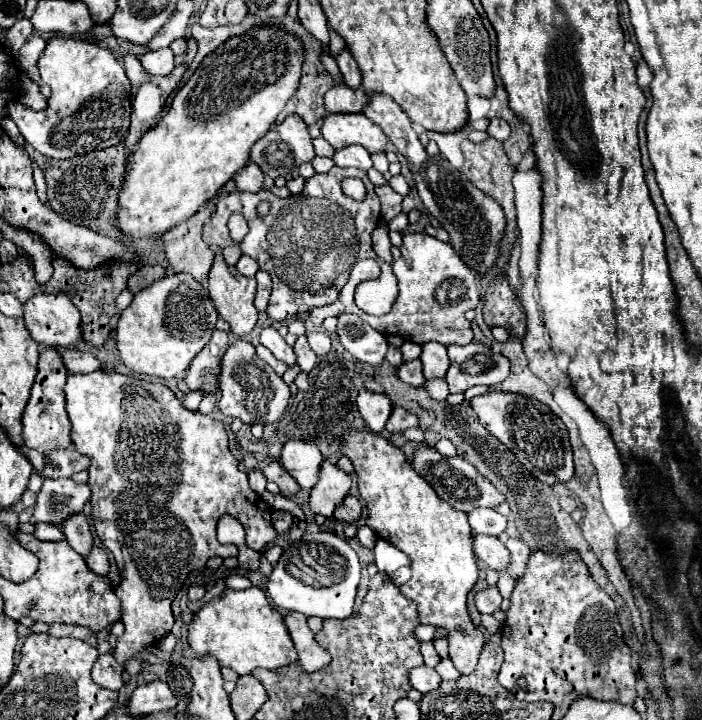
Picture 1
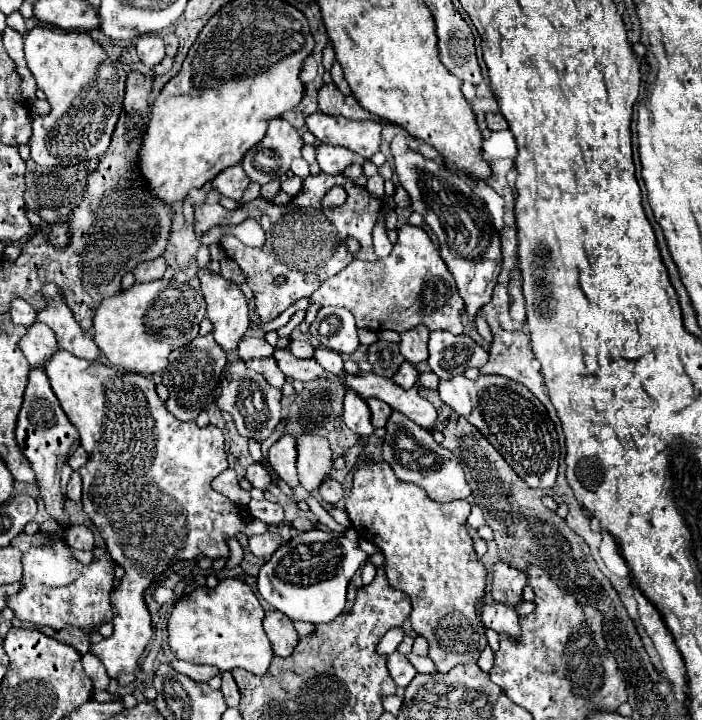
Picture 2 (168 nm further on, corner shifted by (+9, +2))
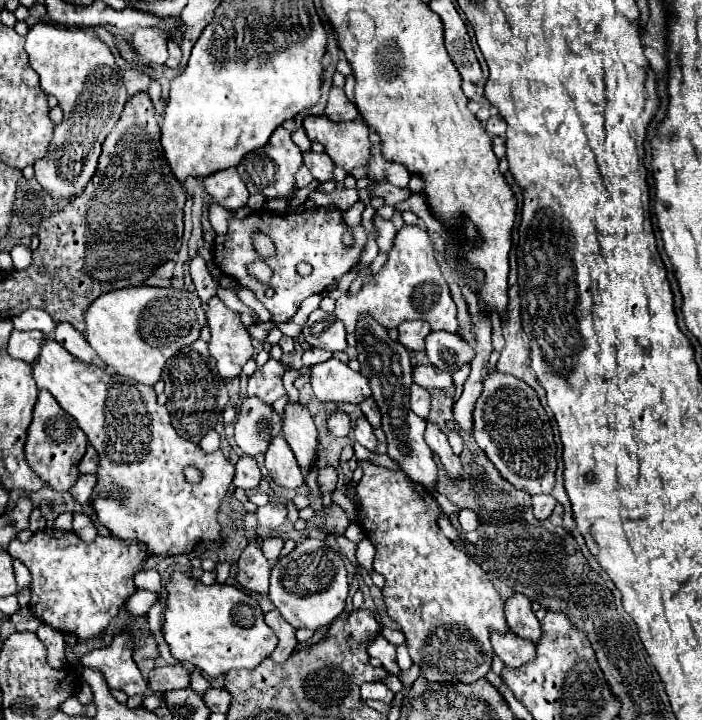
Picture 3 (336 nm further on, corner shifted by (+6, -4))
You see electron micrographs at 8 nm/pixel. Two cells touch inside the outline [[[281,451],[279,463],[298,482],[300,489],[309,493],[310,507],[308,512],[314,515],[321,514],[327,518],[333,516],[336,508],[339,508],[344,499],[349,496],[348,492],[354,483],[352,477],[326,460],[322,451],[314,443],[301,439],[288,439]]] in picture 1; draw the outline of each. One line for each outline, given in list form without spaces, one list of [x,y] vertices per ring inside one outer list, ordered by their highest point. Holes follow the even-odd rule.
[[[288,439],[281,451],[279,463],[298,482],[300,489],[309,493],[320,478],[325,459],[322,451],[316,444],[301,439]]]
[[[324,459],[320,467],[318,484],[309,492],[309,511],[314,515],[321,514],[330,518],[336,508],[343,504],[349,496],[350,487],[354,482],[346,472]]]

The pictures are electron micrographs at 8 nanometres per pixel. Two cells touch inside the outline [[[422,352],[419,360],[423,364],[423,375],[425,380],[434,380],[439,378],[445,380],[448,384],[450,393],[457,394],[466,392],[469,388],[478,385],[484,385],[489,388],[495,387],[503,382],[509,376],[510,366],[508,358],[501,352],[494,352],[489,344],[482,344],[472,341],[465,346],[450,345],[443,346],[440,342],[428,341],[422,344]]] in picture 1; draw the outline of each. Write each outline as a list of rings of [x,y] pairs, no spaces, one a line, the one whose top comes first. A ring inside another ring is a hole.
[[[428,341],[421,346],[422,352],[419,360],[423,364],[425,380],[434,380],[434,378],[445,380],[450,364],[447,347],[436,341]]]
[[[472,341],[465,346],[447,347],[450,364],[445,381],[450,393],[464,393],[478,385],[495,387],[509,376],[508,358],[501,352],[494,352],[490,346],[490,343]]]

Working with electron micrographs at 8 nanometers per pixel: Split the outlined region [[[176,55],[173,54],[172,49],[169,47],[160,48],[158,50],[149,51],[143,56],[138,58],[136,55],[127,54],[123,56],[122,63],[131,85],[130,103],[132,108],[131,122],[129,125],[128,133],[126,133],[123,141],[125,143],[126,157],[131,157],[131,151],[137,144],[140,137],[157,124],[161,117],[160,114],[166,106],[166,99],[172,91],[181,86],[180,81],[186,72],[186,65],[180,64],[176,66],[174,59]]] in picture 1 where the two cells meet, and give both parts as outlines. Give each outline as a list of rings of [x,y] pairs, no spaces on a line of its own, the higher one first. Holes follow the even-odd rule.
[[[165,47],[149,51],[139,60],[146,73],[153,76],[168,76],[176,67],[176,64],[174,64],[175,57],[172,49]]]
[[[130,53],[127,54],[127,56],[123,56],[121,60],[126,76],[128,77],[128,81],[131,85],[131,122],[128,133],[126,133],[125,138],[123,138],[126,157],[129,158],[131,157],[133,147],[135,147],[135,144],[137,144],[138,140],[140,140],[140,137],[142,137],[148,129],[154,127],[155,124],[160,121],[160,114],[163,112],[162,110],[164,110],[164,106],[166,106],[166,99],[170,96],[170,94],[172,94],[173,90],[181,86],[180,81],[186,72],[187,66],[185,64],[180,64],[179,66],[174,67],[174,70],[172,70],[168,76],[153,76],[144,71],[144,68],[136,55],[134,56]]]

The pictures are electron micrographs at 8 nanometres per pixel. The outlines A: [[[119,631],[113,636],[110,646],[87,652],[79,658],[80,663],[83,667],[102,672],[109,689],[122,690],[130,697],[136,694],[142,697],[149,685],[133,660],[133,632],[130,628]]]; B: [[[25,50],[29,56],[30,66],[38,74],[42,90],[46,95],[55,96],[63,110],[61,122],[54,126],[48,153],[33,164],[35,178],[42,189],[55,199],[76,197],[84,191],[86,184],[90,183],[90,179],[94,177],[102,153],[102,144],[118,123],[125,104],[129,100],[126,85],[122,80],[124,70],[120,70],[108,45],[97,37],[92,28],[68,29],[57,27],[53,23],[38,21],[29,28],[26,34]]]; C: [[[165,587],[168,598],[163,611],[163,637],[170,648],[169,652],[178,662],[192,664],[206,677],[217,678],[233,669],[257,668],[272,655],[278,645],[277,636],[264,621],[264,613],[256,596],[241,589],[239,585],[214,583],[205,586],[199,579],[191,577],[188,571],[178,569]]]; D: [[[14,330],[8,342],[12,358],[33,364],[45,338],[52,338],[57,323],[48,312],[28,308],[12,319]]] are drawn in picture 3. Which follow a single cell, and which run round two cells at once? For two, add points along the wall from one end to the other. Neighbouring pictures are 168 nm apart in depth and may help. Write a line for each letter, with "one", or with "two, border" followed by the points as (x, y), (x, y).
A: one
B: one
C: one
D: two, border (14, 329), (20, 331), (37, 329), (45, 337)

